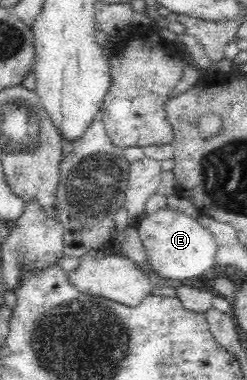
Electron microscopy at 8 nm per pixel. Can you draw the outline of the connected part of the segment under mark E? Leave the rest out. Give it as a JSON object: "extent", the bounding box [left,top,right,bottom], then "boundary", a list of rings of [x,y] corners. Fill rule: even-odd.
{"extent":[135,208,217,283],"boundary":[[[164,208],[142,215],[135,225],[145,245],[149,265],[146,269],[154,278],[171,278],[187,283],[189,280],[205,278],[214,269],[217,241],[206,226],[201,225],[195,212],[184,213],[179,209]]]}

